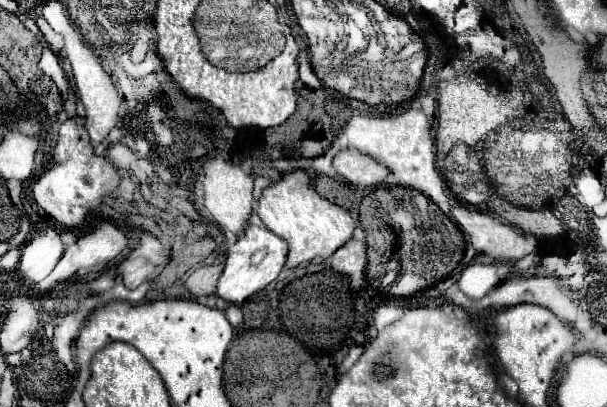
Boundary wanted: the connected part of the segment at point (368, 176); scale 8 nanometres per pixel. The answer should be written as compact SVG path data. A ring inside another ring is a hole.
M354 148L338 152L334 158L334 168L340 176L344 176L350 184L356 186L380 184L390 174L390 170L384 164Z

